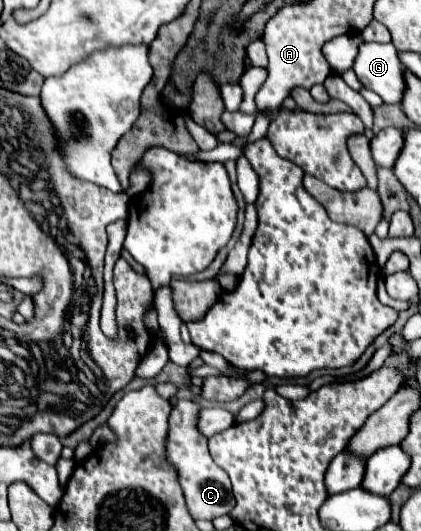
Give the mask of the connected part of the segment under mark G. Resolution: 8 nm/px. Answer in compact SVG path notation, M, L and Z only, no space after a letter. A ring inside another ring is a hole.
M361 44L353 70L359 82L379 94L385 104L401 104L405 92L405 68L393 44Z

